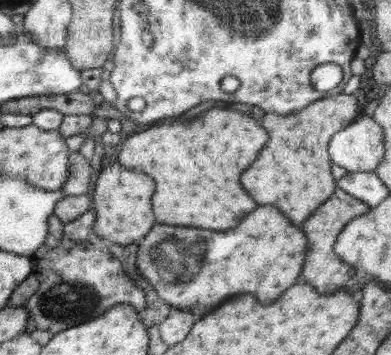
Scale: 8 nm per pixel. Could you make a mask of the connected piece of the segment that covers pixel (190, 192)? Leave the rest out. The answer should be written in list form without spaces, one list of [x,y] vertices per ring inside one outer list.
[[[210,109],[202,113],[202,117],[198,115],[188,123],[158,125],[148,131],[129,136],[123,145],[119,146],[120,152],[115,154],[114,159],[120,157],[120,163],[124,167],[144,171],[156,181],[152,209],[158,223],[192,225],[192,227],[222,231],[222,229],[236,227],[244,215],[248,215],[258,207],[256,201],[252,201],[240,187],[240,175],[248,169],[252,161],[256,161],[266,141],[268,141],[268,133],[260,125],[256,125],[256,121],[250,119],[248,115],[242,115],[238,111],[228,111],[228,109]]]

